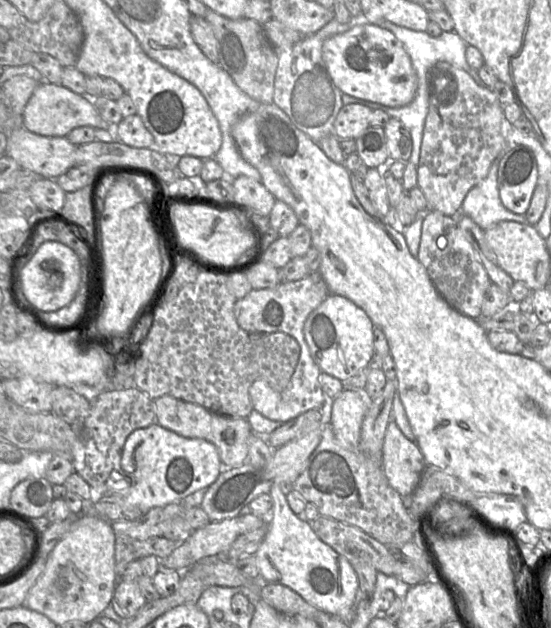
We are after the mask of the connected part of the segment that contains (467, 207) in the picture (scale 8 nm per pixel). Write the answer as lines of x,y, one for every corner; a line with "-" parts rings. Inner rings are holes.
496,158
487,176
473,187
461,206
460,213
470,217
484,231
500,221
515,221
527,224
525,214
515,214
503,205
499,197
498,167
500,158

